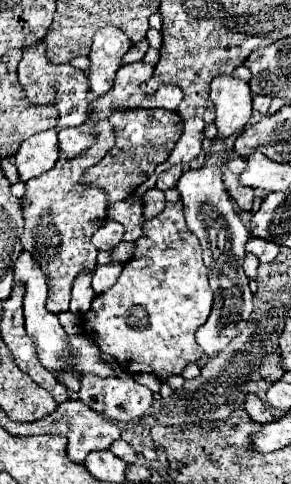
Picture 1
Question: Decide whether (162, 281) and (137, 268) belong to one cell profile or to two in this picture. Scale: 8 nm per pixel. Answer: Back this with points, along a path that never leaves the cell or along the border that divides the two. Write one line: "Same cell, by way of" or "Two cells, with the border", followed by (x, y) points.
Same cell, by way of (145, 272)

